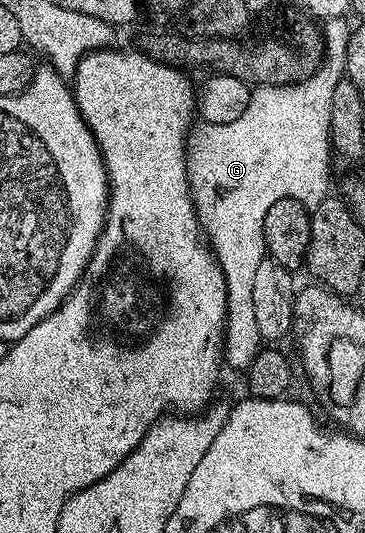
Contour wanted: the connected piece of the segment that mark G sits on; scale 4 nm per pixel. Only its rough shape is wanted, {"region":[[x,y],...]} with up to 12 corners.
{"region":[[349,21],[312,77],[254,86],[185,145],[227,285],[223,357],[263,345],[251,300],[267,209],[331,195]]}

